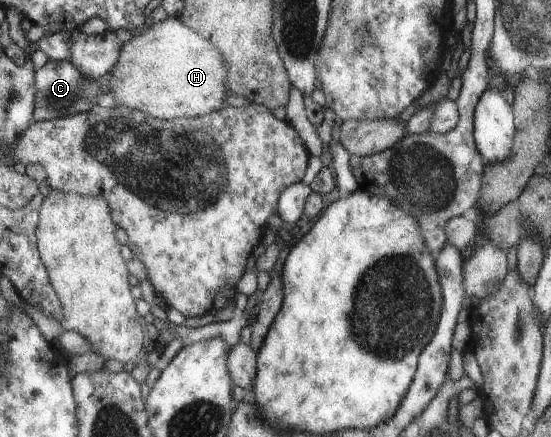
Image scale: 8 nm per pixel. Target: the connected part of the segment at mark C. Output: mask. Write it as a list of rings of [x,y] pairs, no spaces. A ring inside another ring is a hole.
[[[48,59],[43,66],[34,72],[35,92],[31,115],[32,123],[91,111],[93,107],[98,106],[97,100],[101,100],[101,96],[113,92],[112,78],[113,76],[110,74],[105,74],[103,78],[91,79],[82,75],[69,60],[54,61]]]

